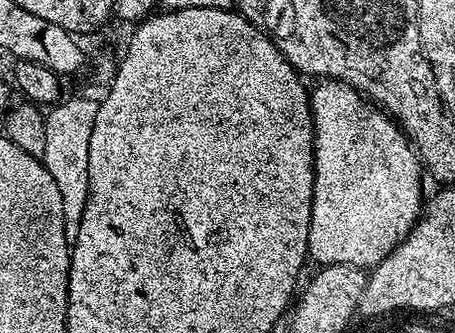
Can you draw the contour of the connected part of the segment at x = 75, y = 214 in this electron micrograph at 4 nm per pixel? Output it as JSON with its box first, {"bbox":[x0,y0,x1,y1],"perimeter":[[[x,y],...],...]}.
{"bbox":[42,97,99,244],"perimeter":[[[85,97],[66,98],[58,102],[45,118],[46,146],[42,161],[55,181],[62,196],[64,234],[67,241],[73,244],[79,233],[79,223],[82,221],[83,208],[87,203],[90,191],[90,141],[91,130],[98,115],[99,103]]]}

